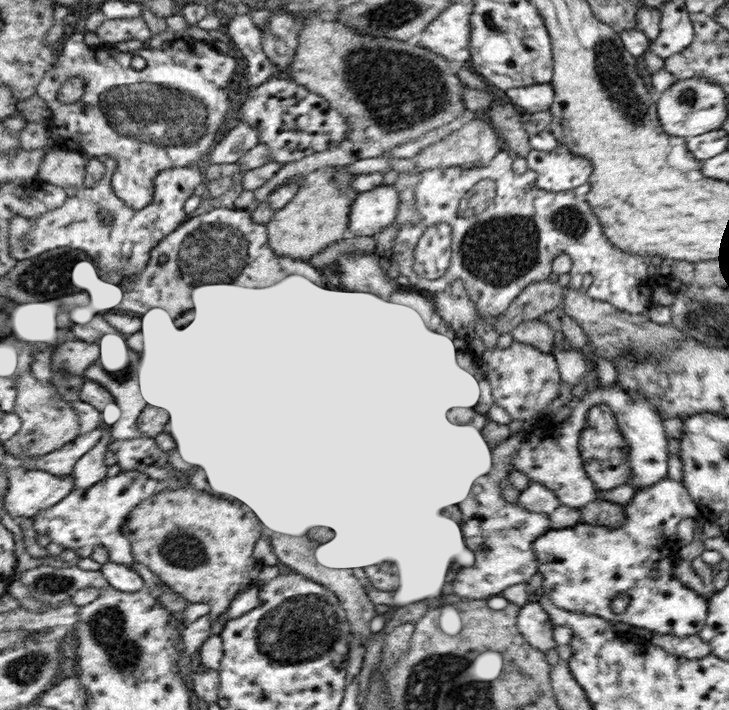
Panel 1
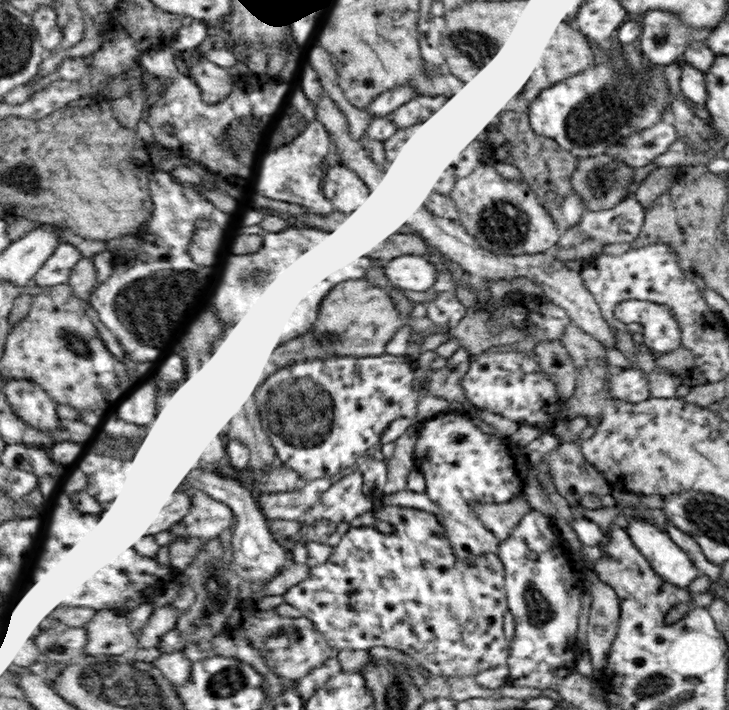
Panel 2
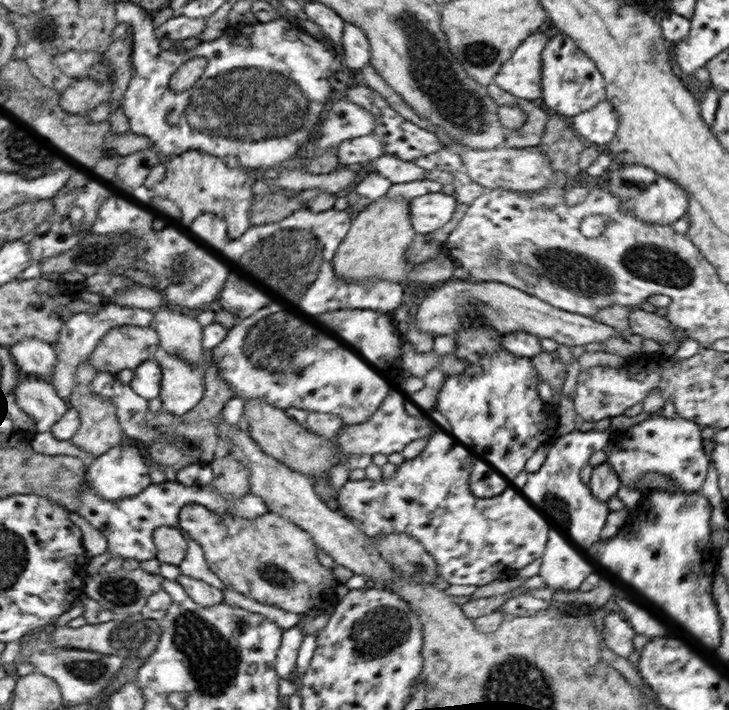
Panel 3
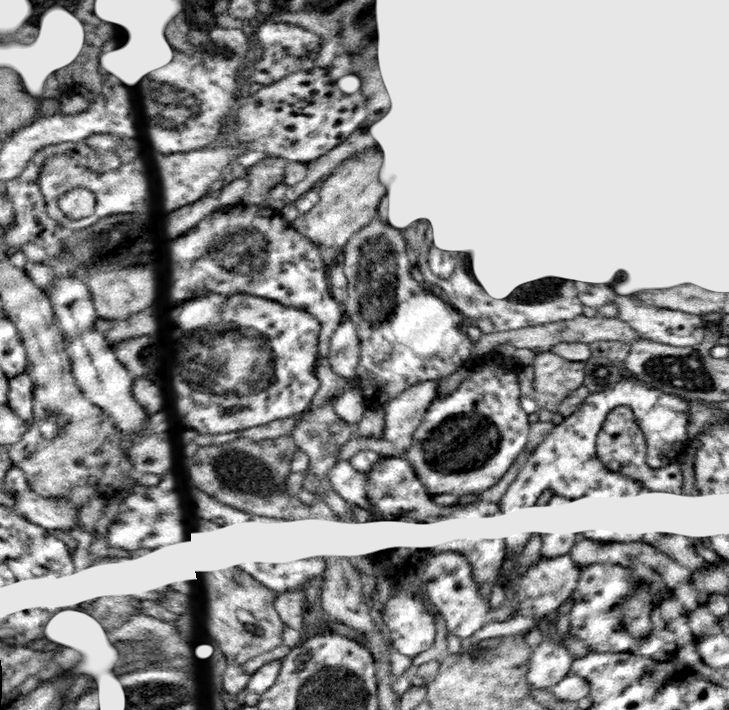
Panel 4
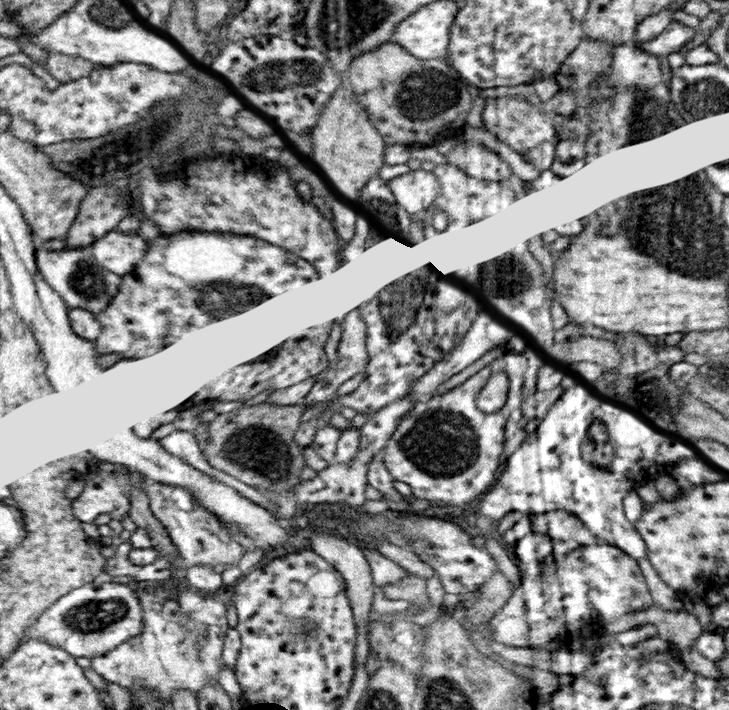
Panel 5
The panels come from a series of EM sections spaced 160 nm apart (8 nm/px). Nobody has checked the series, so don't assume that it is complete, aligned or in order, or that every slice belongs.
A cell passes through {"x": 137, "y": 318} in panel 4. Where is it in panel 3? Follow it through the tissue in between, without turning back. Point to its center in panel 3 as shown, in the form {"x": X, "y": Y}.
{"x": 126, "y": 348}

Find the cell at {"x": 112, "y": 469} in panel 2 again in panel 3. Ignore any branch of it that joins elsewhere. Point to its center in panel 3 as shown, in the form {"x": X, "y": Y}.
{"x": 122, "y": 474}

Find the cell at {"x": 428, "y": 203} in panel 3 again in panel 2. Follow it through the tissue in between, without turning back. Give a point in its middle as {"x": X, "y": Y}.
{"x": 410, "y": 273}

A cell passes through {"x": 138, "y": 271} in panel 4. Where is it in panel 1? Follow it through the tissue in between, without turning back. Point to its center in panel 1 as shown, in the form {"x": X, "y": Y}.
{"x": 95, "y": 328}

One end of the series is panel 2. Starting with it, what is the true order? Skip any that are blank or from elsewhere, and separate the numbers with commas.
2, 3, 1, 4, 5

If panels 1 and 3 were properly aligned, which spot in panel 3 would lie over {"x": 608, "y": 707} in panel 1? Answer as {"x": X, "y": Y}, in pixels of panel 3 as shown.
{"x": 671, "y": 702}

